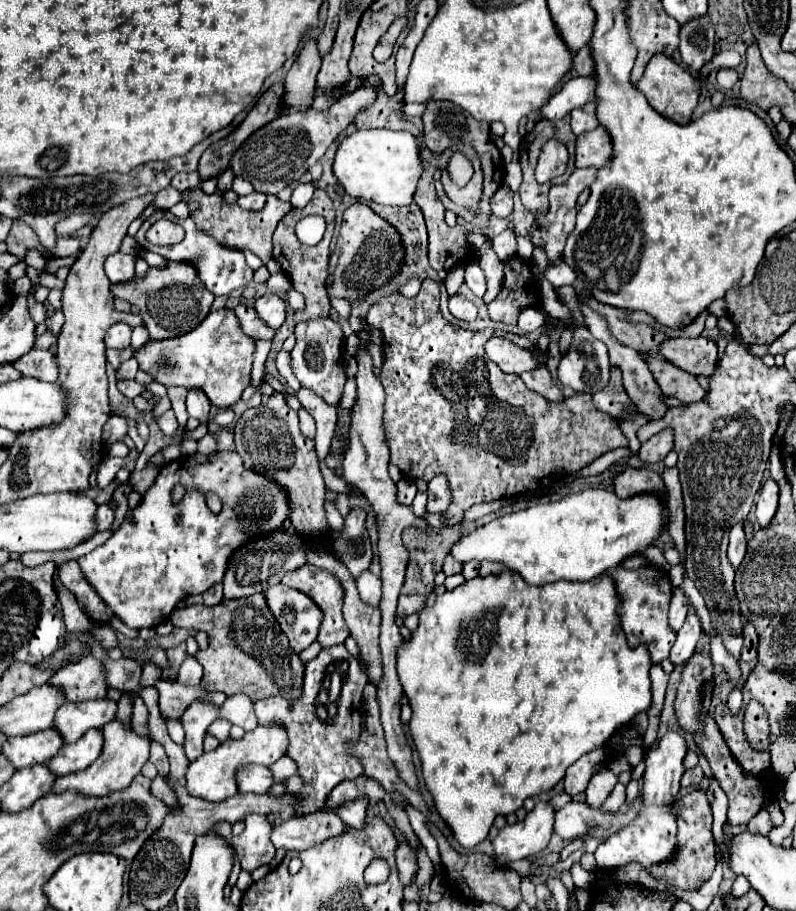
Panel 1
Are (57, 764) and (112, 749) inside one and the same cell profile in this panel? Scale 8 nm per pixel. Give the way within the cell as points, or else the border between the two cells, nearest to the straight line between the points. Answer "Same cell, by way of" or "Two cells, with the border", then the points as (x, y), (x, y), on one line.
Two cells, with the border (56, 777), (63, 777), (75, 772), (86, 770), (93, 762), (95, 762), (95, 760), (100, 756), (100, 751), (103, 749), (104, 738), (102, 729)

